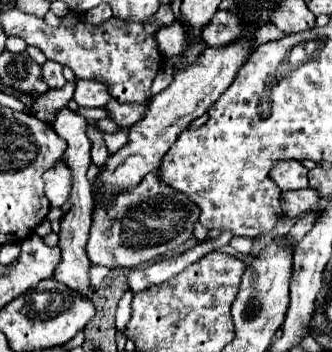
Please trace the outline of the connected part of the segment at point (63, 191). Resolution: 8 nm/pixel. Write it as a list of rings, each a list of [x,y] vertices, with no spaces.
[[[64,159],[56,161],[52,169],[44,171],[44,185],[46,185],[46,197],[50,199],[50,205],[62,207],[72,191],[72,169],[68,169]]]

